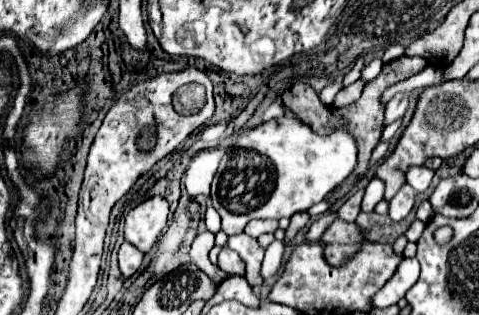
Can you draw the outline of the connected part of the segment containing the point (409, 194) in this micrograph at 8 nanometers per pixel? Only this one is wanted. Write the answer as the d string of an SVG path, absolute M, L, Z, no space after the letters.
M403 185L401 191L389 201L389 217L393 221L401 221L409 215L415 203L415 189L411 185Z

